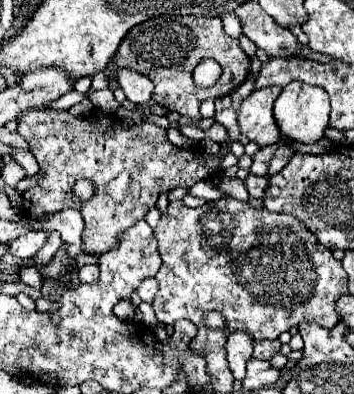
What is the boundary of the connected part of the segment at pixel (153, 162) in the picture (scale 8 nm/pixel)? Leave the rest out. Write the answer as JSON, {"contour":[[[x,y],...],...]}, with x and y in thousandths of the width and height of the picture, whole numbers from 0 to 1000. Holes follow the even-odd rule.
{"contour":[[[90,277],[51,302],[51,338],[73,353],[124,439],[107,475],[79,475],[62,490],[62,536],[79,551],[124,551],[192,528],[226,536],[237,551],[232,632],[243,647],[282,647],[316,632],[339,591],[407,556],[458,485],[542,475],[565,454],[605,449],[621,429],[621,404],[650,378],[638,363],[610,398],[559,378],[508,378],[475,358],[469,327],[424,307],[345,322],[316,292],[282,282],[203,297],[192,282]],[[215,454],[266,464],[260,505],[223,510],[212,500],[203,459]]]}

